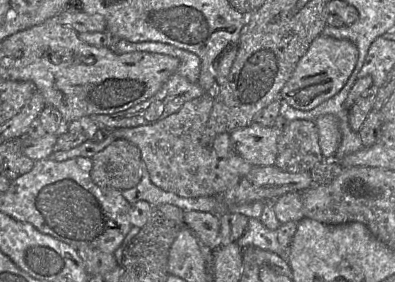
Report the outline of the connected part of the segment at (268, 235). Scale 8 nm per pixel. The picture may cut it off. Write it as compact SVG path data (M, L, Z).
M249 218L244 234L236 243L241 249L257 247L271 251L289 263L289 248L281 246L276 231L268 229L260 219Z

